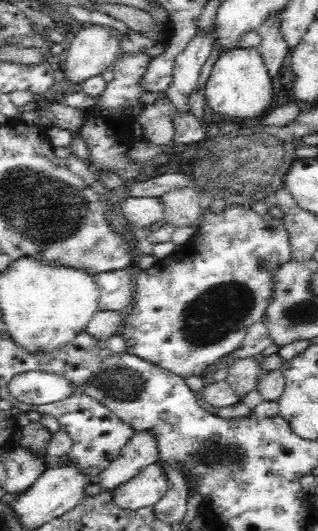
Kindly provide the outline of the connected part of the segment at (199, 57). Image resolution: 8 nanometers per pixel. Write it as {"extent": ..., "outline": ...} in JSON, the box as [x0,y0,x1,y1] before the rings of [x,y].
{"extent":[164,23,216,113],"outline":[[[216,23],[208,32],[200,33],[198,29],[188,46],[176,56],[172,82],[164,93],[176,111],[182,113],[190,111],[188,98],[198,86],[200,69],[210,56],[210,52],[214,50],[214,44],[216,44]]]}

